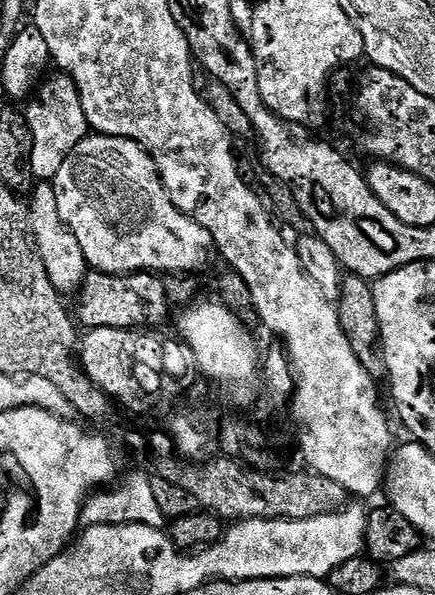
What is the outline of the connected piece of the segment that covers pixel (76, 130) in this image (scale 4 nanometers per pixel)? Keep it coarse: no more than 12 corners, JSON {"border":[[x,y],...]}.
{"border":[[48,75],[25,108],[33,174],[54,181],[89,135],[70,75]]}

